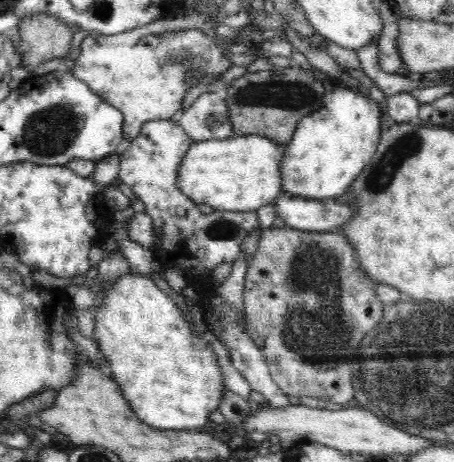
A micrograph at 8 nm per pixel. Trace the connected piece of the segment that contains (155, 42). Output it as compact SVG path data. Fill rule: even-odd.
M200 29L149 34L143 36L133 46L127 44L101 45L96 35L89 34L82 40L79 49L79 57L69 72L72 76L83 80L92 92L123 113L123 137L130 141L141 133L142 127L147 122L172 119L181 110L183 98L191 88L197 86L204 78L216 78L223 75L233 65L231 61L224 59L226 54L221 45ZM188 75L193 77L191 84L187 83Z

